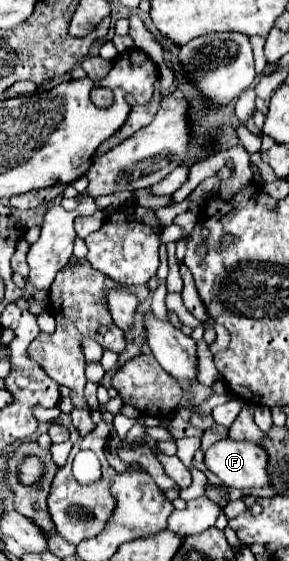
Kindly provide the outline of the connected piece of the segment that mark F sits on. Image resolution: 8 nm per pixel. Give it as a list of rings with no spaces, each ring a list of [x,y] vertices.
[[[221,439],[205,451],[207,469],[229,487],[265,487],[269,475],[265,471],[263,447],[249,441]]]

